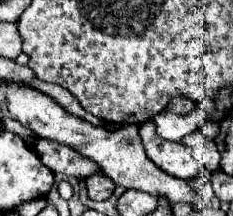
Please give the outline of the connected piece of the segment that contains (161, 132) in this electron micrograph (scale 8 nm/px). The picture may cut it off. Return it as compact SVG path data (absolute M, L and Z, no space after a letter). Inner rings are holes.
M195 107L191 113L183 116L163 111L157 117L153 117L157 135L167 141L181 141L195 129L200 129L207 121L206 113L203 113L203 109L199 107Z

